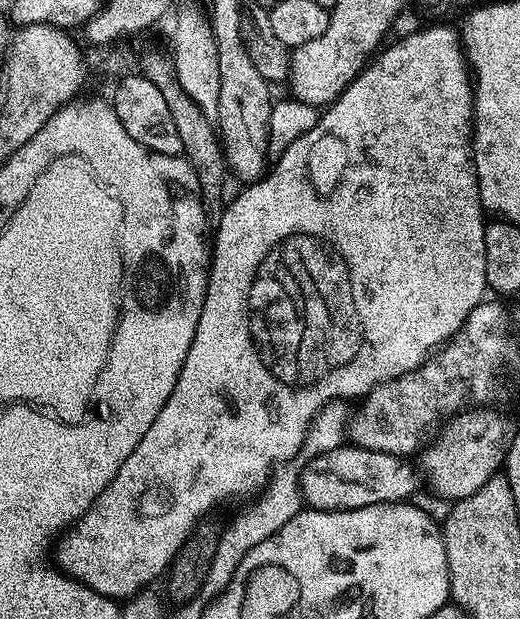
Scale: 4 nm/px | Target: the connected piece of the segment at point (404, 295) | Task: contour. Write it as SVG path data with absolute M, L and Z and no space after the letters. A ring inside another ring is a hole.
M432 26L429 30L416 30L398 39L393 46L387 46L317 117L314 128L310 128L306 136L294 140L294 144L290 144L290 148L275 159L265 177L245 185L244 191L225 205L214 226L208 294L202 304L202 316L198 320L190 352L186 352L186 360L178 372L174 392L170 392L170 400L166 400L162 412L158 412L158 420L150 424L138 448L126 456L122 468L118 468L118 476L114 476L112 483L101 492L98 500L94 500L92 507L63 531L62 537L55 543L55 565L69 579L113 600L127 600L138 591L151 587L152 581L171 567L174 556L197 522L211 515L208 513L219 502L235 494L251 495L259 491L275 467L295 456L298 448L302 448L312 418L326 403L333 402L335 398L363 399L380 383L418 368L429 354L456 335L466 316L474 312L479 302L485 301L488 290L484 235L486 211L480 203L476 166L472 162L474 82L470 77L461 35L457 31L455 34L448 26Z

